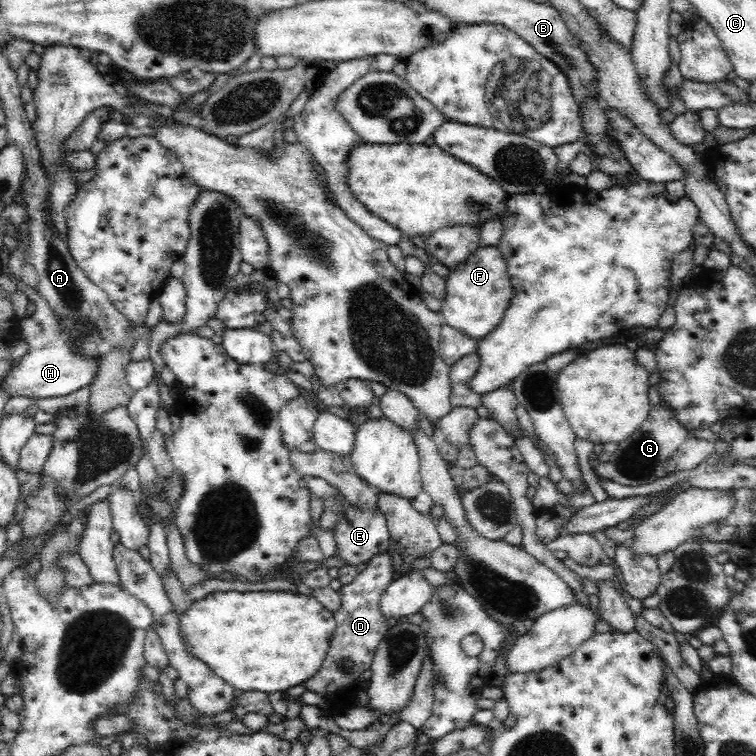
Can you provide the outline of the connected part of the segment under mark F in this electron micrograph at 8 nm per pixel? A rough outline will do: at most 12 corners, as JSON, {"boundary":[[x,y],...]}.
{"boundary":[[496,246],[475,248],[443,278],[438,313],[478,340],[511,297]]}

